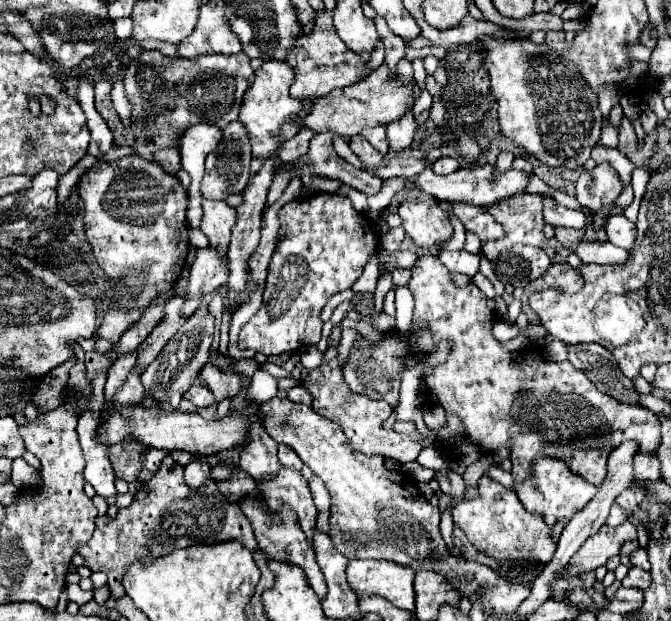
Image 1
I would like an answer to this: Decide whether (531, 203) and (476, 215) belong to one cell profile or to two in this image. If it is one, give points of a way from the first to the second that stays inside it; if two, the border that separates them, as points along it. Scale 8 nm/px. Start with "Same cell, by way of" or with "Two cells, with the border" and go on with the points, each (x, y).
Two cells, with the border (501, 238), (505, 236), (504, 227), (501, 227), (501, 224), (497, 223), (496, 219), (493, 219), (492, 214), (488, 212), (485, 205)

